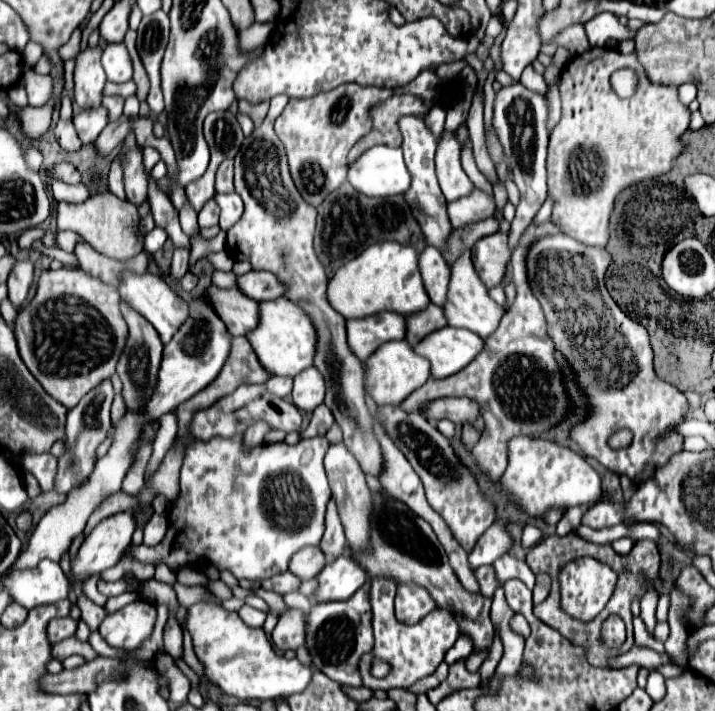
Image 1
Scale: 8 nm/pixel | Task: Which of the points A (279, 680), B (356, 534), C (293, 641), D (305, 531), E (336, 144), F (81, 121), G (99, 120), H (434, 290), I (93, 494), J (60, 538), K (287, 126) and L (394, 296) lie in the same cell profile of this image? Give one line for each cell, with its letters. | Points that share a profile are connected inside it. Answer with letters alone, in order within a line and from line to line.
A
B
C
D
E K
F G
H
I J
L

